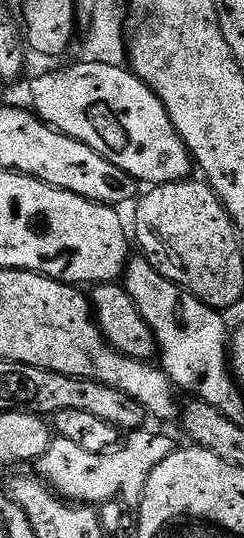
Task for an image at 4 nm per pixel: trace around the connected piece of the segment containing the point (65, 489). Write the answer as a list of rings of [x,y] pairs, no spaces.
[[[151,428],[130,431],[122,439],[118,448],[108,450],[105,454],[85,452],[85,448],[77,448],[77,444],[56,437],[52,441],[51,447],[39,458],[37,474],[48,486],[58,491],[68,503],[102,504],[122,499],[124,497],[122,494],[142,495],[143,485],[147,482],[147,477],[153,472],[153,468],[157,468],[157,464],[161,464],[161,460],[165,460],[175,449],[177,449],[176,443],[171,443],[163,434],[154,434]]]

